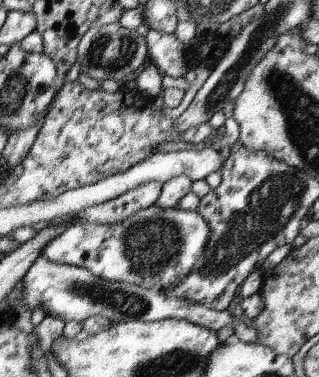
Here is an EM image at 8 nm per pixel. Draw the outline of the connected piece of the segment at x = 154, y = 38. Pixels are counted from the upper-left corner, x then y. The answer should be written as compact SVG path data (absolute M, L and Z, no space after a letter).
M149 30L147 36L147 60L151 64L155 64L155 68L161 72L161 76L171 76L171 78L185 78L185 74L189 72L189 66L185 64L187 58L183 56L185 54L185 46L175 38L175 34L165 34L165 32L157 32L157 30Z

